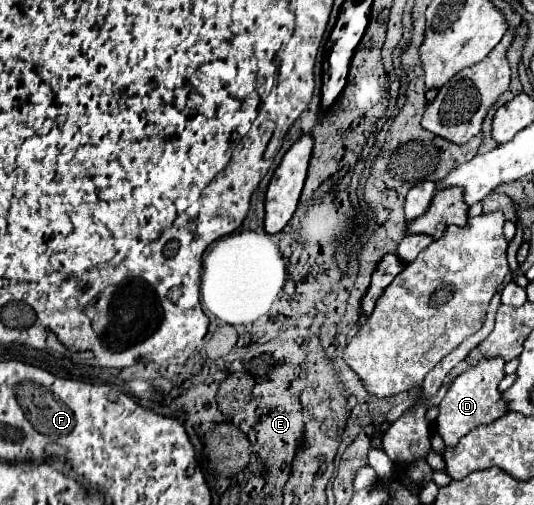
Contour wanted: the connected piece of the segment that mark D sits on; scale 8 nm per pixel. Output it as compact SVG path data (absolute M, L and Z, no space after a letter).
M491 357L479 361L475 367L471 365L451 383L447 395L439 405L439 417L437 417L437 433L441 435L447 447L455 447L459 439L467 435L471 429L493 423L497 417L503 417L509 411L507 401L503 399L503 393L497 387L503 377L505 377L505 361L501 357Z

